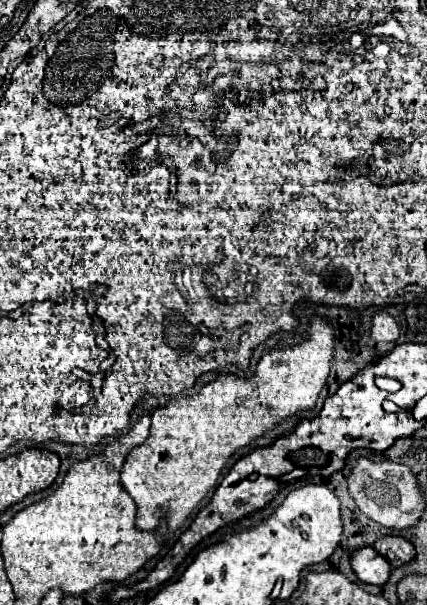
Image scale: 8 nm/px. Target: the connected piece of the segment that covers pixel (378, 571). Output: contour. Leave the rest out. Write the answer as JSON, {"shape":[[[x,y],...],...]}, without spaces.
{"shape":[[[361,547],[361,549],[353,551],[349,555],[349,561],[351,561],[355,575],[363,583],[383,585],[389,579],[391,567],[385,559],[381,559],[381,555],[377,555],[377,551],[373,547]]]}

